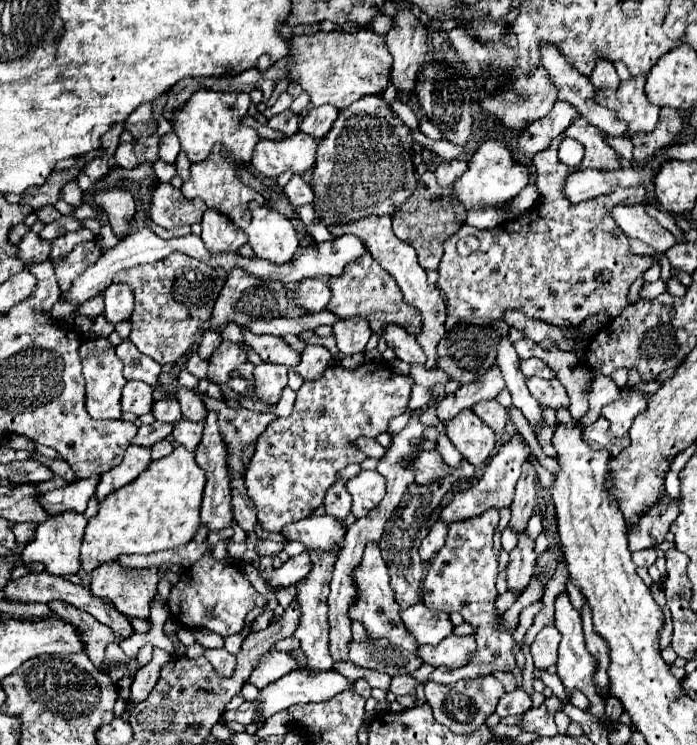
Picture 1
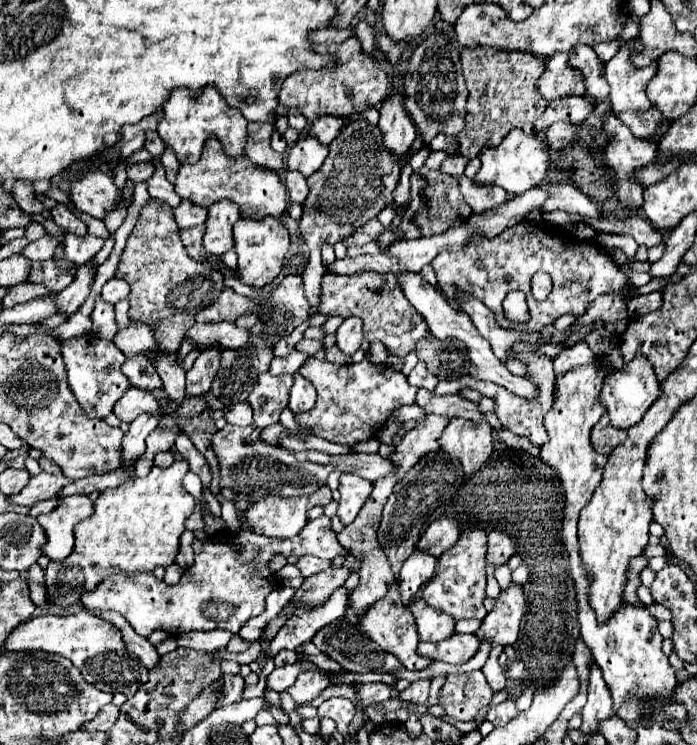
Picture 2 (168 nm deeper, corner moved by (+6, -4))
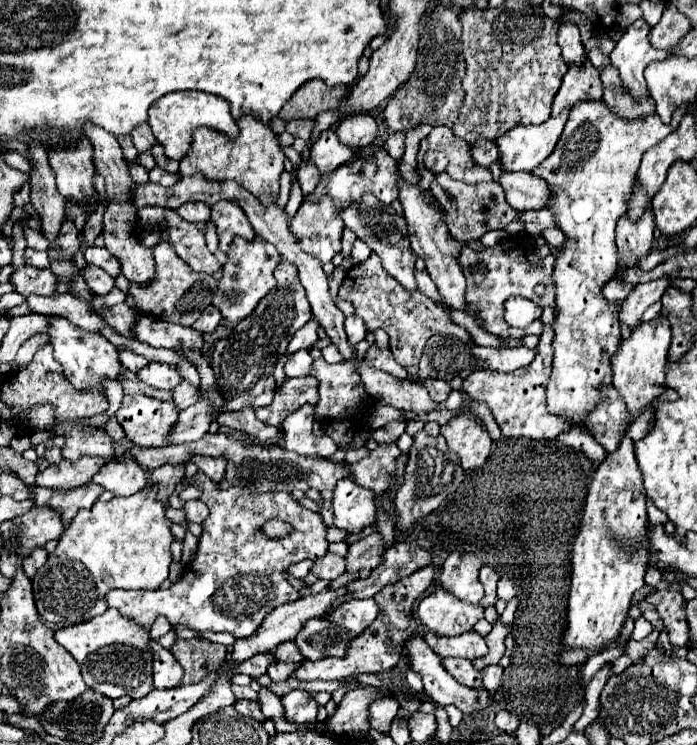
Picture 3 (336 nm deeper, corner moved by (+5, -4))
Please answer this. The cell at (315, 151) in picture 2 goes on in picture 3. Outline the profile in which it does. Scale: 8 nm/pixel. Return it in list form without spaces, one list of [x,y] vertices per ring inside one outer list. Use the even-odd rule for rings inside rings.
[[[325,130],[321,138],[311,146],[309,160],[313,160],[313,164],[319,168],[321,174],[329,174],[335,168],[355,160],[357,154],[359,152],[355,148],[349,148],[339,142],[335,130]]]

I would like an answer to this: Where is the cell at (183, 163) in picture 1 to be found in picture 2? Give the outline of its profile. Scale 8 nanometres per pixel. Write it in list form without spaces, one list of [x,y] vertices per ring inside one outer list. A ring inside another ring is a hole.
[[[166,148],[166,150],[164,150],[164,154],[160,156],[160,162],[162,162],[164,170],[166,170],[166,178],[168,178],[170,182],[174,182],[176,172],[178,172],[178,168],[180,168],[180,162],[178,162],[176,154],[174,154],[170,148]]]

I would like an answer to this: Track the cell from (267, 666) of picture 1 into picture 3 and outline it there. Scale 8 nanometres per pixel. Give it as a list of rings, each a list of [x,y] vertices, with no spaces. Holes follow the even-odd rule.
[[[425,566],[411,576],[399,580],[397,584],[385,586],[381,592],[375,594],[375,602],[379,604],[379,616],[375,622],[355,640],[349,642],[349,648],[345,652],[345,658],[321,658],[317,662],[305,660],[301,668],[293,674],[297,680],[343,680],[347,676],[355,676],[361,672],[387,672],[395,668],[395,664],[401,658],[401,650],[405,642],[417,634],[419,622],[413,618],[413,604],[415,600],[431,586],[433,582],[433,566]]]

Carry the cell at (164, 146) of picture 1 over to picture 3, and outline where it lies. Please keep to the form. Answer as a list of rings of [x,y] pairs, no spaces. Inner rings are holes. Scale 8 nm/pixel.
[[[147,122],[139,124],[137,130],[131,132],[131,138],[133,138],[133,144],[135,144],[135,148],[137,148],[139,152],[147,152],[147,150],[151,150],[151,146],[155,144],[153,132],[151,132],[151,128],[149,128]]]

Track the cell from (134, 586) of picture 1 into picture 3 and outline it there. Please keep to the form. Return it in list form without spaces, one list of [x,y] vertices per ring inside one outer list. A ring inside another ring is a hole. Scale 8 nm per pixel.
[[[201,472],[195,478],[195,486],[201,492],[199,500],[209,508],[209,516],[203,522],[195,558],[185,568],[181,580],[167,590],[111,590],[105,600],[111,608],[117,608],[147,628],[163,614],[171,626],[199,626],[193,630],[229,632],[235,638],[247,638],[277,606],[301,598],[287,582],[285,572],[295,562],[305,558],[317,560],[327,554],[325,522],[317,512],[303,508],[287,492],[255,494],[241,486],[223,490]],[[273,518],[289,522],[293,532],[283,538],[265,536],[261,528]]]

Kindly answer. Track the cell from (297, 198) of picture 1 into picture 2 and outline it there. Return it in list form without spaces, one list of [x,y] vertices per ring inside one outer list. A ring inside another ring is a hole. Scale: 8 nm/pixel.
[[[286,172],[286,188],[288,188],[288,196],[290,202],[296,204],[304,204],[306,194],[308,194],[308,186],[306,186],[306,178],[298,172]]]

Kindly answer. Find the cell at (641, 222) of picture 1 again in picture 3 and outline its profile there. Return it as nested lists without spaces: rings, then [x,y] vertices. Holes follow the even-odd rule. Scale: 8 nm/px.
[[[501,170],[499,184],[505,192],[505,200],[513,210],[539,210],[547,206],[549,186],[545,180],[529,172]]]

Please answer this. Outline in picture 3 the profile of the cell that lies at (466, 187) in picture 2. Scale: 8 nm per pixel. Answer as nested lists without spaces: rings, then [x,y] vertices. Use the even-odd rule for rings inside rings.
[[[437,126],[429,134],[429,150],[425,152],[425,166],[435,176],[447,172],[453,180],[465,184],[479,184],[493,180],[489,168],[477,166],[471,156],[471,146],[457,138],[453,130]]]

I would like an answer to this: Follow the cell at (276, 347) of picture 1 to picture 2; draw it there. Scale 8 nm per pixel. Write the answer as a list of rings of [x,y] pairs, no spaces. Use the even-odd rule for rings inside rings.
[[[294,350],[294,352],[292,352],[290,356],[286,356],[286,358],[272,358],[268,374],[272,374],[272,376],[278,376],[278,374],[294,374],[294,372],[304,364],[306,358],[308,358],[308,356],[302,354],[302,352],[298,352],[298,350]]]

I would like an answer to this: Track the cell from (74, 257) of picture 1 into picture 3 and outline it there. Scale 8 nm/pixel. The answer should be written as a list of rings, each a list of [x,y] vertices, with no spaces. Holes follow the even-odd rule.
[[[23,266],[19,270],[13,270],[9,282],[13,284],[17,294],[27,298],[31,294],[39,294],[39,296],[53,294],[57,278],[53,278],[53,272],[49,268],[33,270],[33,266]]]

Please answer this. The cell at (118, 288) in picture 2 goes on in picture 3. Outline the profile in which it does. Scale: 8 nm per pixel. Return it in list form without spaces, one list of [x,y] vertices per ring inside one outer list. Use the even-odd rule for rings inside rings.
[[[87,264],[85,270],[83,270],[83,278],[85,278],[85,284],[87,288],[93,292],[93,294],[107,294],[113,286],[115,286],[115,280],[109,278],[109,274],[105,274],[105,270],[93,266],[93,264]]]

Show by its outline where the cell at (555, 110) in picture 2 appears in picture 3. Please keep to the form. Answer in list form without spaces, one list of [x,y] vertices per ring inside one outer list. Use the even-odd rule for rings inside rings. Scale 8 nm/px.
[[[585,58],[579,66],[569,66],[569,72],[563,78],[561,90],[557,92],[557,98],[553,102],[553,112],[559,114],[567,106],[575,106],[583,100],[601,100],[603,98],[603,86],[599,80],[599,70]]]

